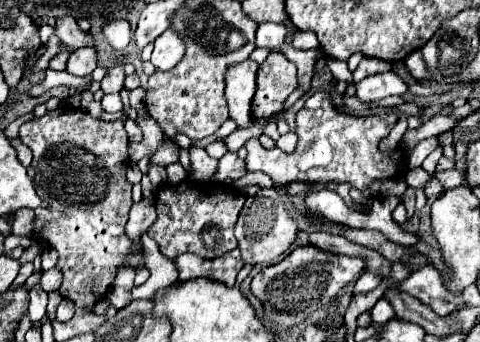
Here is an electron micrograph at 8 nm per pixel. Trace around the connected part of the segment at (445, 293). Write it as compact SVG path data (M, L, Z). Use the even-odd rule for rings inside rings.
M427 264L423 270L413 272L399 290L413 294L417 300L425 302L427 306L431 306L437 314L445 316L453 310L459 308L459 296L457 294L449 294L449 290L445 290L445 286L441 284L439 272L433 270L433 264Z

